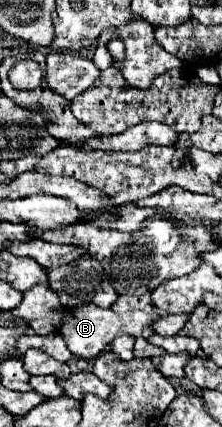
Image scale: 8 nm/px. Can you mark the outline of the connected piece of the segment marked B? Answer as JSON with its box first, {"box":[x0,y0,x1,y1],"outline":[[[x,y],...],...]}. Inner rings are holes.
{"box":[61,304,159,360],"outline":[[[85,304],[85,306],[79,306],[79,308],[73,308],[73,310],[67,310],[63,314],[63,324],[61,324],[61,338],[65,340],[67,348],[79,356],[79,358],[85,358],[85,360],[93,360],[97,358],[111,342],[113,338],[121,336],[121,334],[129,334],[129,336],[143,336],[143,338],[149,338],[153,334],[153,328],[151,324],[159,318],[159,312],[139,312],[139,310],[131,310],[131,312],[123,312],[123,314],[117,314],[113,312],[111,308],[99,308],[95,304]]]}

